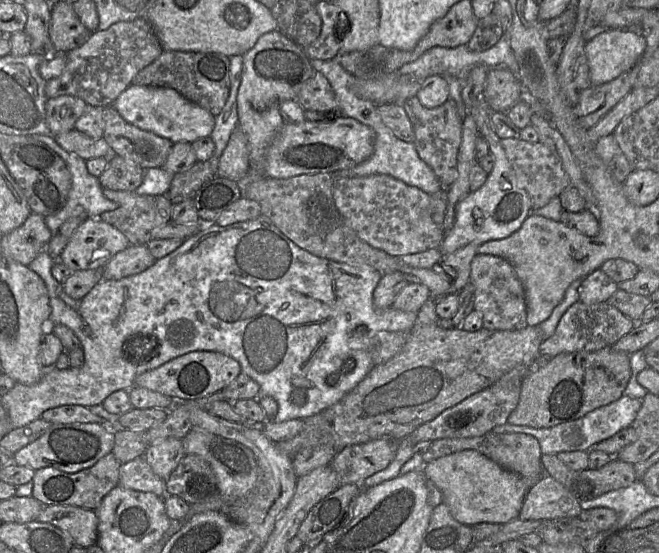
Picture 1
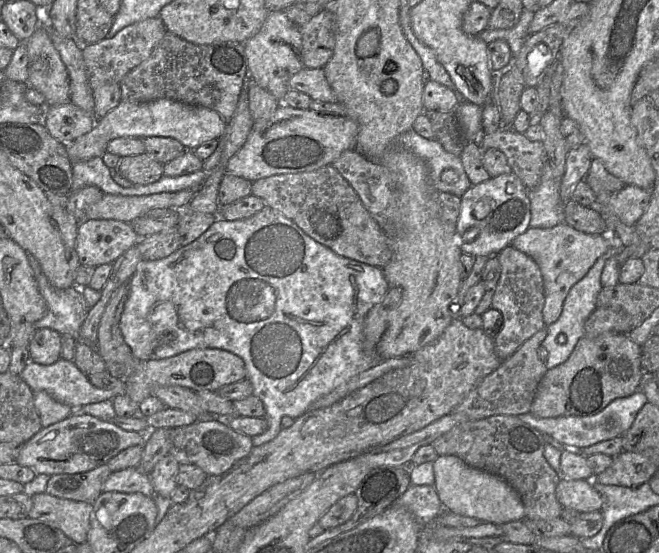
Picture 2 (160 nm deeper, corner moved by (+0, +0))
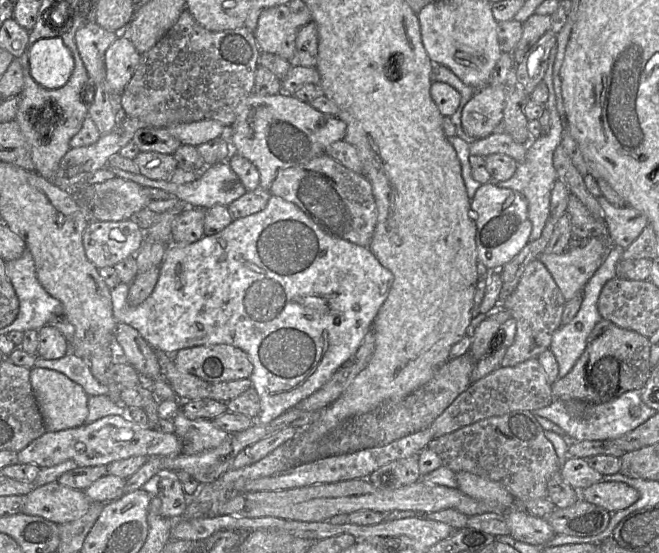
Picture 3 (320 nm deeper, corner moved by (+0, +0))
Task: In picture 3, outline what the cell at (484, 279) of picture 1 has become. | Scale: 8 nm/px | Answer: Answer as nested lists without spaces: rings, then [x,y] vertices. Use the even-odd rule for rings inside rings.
[[[539,260],[531,261],[525,268],[514,291],[499,305],[510,312],[516,320],[516,335],[507,348],[501,366],[515,366],[549,349],[553,333],[561,326],[562,313],[566,305],[559,287],[551,273]]]

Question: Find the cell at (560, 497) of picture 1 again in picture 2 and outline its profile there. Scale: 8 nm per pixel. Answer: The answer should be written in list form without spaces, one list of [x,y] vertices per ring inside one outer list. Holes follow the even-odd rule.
[[[561,478],[556,487],[556,497],[563,508],[570,508],[579,513],[600,511],[603,505],[601,494],[594,488],[592,480],[569,480]]]

